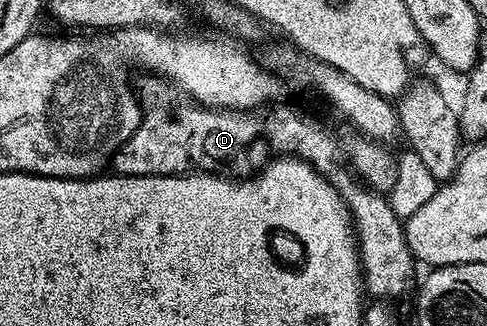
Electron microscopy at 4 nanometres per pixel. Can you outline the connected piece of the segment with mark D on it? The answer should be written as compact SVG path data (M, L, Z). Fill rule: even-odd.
M142 76L136 82L136 97L142 107L142 122L134 135L114 153L115 174L172 176L195 172L221 172L235 180L258 173L275 156L297 156L323 174L342 195L350 209L362 259L364 290L371 299L398 298L410 286L416 259L406 244L403 219L390 207L389 197L370 189L347 167L344 150L318 122L294 106L267 104L256 110L215 110L201 106L172 82L157 76Z

